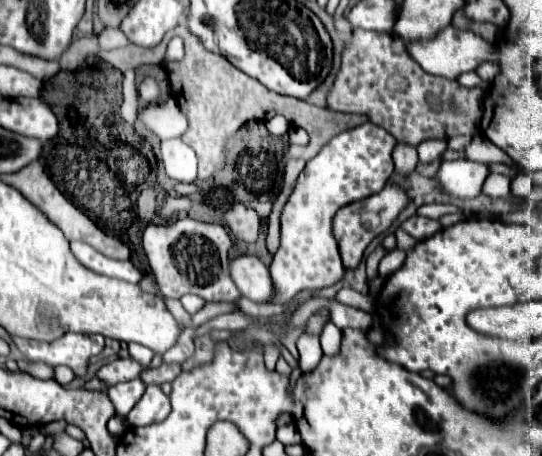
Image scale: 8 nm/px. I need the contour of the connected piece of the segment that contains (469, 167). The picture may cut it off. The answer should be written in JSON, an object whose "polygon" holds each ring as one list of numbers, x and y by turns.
{"polygon":[[442,161,438,171,438,183,446,193,454,197,476,197,488,175,490,169,484,163]]}

